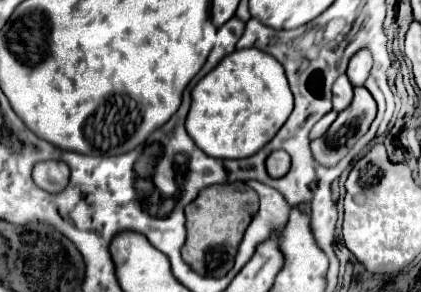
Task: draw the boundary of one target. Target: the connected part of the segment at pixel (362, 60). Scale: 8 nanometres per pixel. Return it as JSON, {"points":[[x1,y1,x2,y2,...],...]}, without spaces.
{"points":[[361,49,357,55,353,55,349,69,347,69,347,77,351,79,351,85,363,87,367,77,369,77,371,67,373,67,373,59,371,59,371,53,367,49]]}

